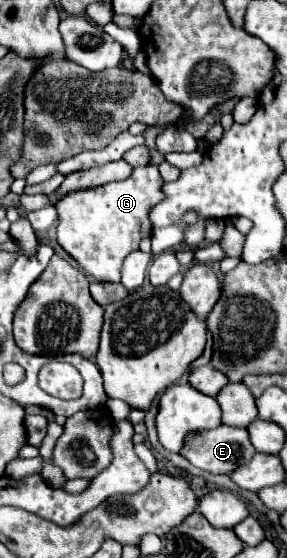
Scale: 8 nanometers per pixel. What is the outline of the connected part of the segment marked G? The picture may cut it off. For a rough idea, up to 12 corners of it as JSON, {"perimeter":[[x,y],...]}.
{"perimeter":[[155,165],[59,197],[57,241],[97,281],[151,235]]}

